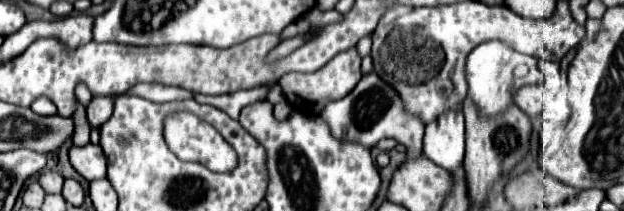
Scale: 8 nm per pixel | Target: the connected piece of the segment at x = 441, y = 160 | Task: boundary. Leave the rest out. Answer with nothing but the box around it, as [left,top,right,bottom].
[423,110,465,170]

